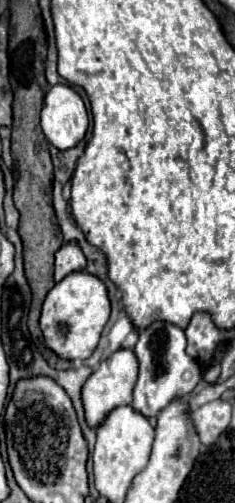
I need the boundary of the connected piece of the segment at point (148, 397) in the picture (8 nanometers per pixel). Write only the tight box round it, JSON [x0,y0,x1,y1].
[133,320,201,416]

